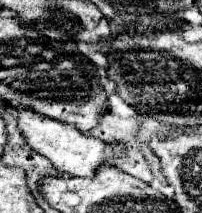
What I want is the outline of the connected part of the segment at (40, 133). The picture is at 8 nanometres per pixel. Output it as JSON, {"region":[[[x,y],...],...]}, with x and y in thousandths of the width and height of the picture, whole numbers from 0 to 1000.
{"region":[[[89,521],[89,615],[119,634],[139,690],[158,690],[178,718],[238,737],[267,765],[287,812],[347,822],[347,831],[455,831],[475,812],[485,775],[515,775],[515,756],[535,737],[614,718],[614,681],[594,681],[594,671],[564,671],[564,681],[505,671],[495,653],[396,624],[366,587],[238,559],[168,521]]]}

